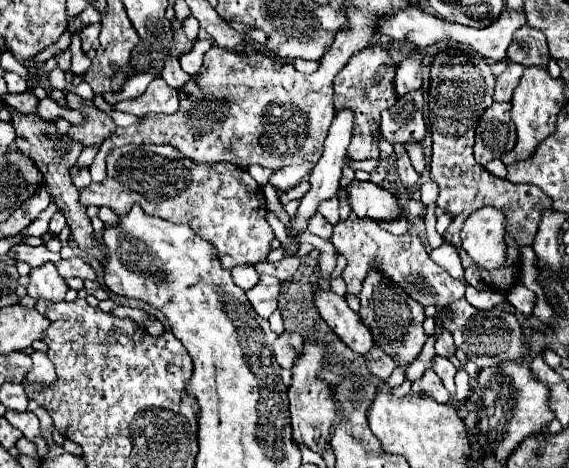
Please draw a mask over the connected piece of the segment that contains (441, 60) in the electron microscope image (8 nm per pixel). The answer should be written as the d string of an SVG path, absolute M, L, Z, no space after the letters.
M438 52L432 58L430 88L428 88L428 96L430 96L428 120L430 120L434 150L432 150L432 162L430 162L430 178L440 188L440 196L436 204L448 214L452 214L454 218L444 238L458 248L458 254L464 266L470 264L470 256L464 252L460 244L460 232L462 232L464 220L472 212L488 204L506 204L507 253L512 258L520 258L520 247L532 245L534 242L534 236L540 224L540 212L552 206L552 200L540 188L532 184L512 184L504 178L496 178L474 160L472 146L474 146L476 124L484 114L484 110L490 108L494 102L492 98L494 84L496 84L496 76L492 74L490 64L486 60L480 60L480 56L468 56L468 52Z

